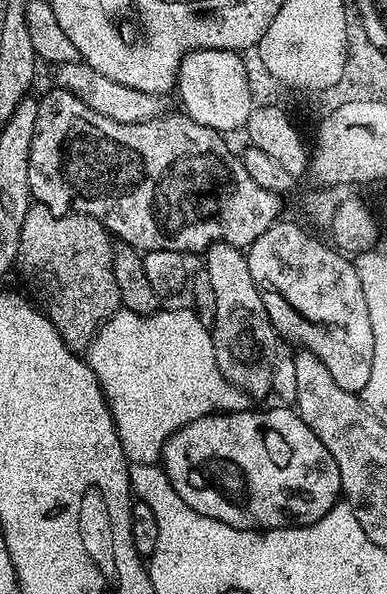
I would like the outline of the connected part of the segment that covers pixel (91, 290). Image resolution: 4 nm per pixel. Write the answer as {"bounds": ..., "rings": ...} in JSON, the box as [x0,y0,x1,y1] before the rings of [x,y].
{"bounds":[16,204,121,351],"rings":[[[32,204],[22,220],[16,266],[32,289],[35,305],[54,324],[69,350],[87,351],[100,323],[121,309],[118,284],[114,284],[113,249],[107,228],[85,214],[55,214]]]}

